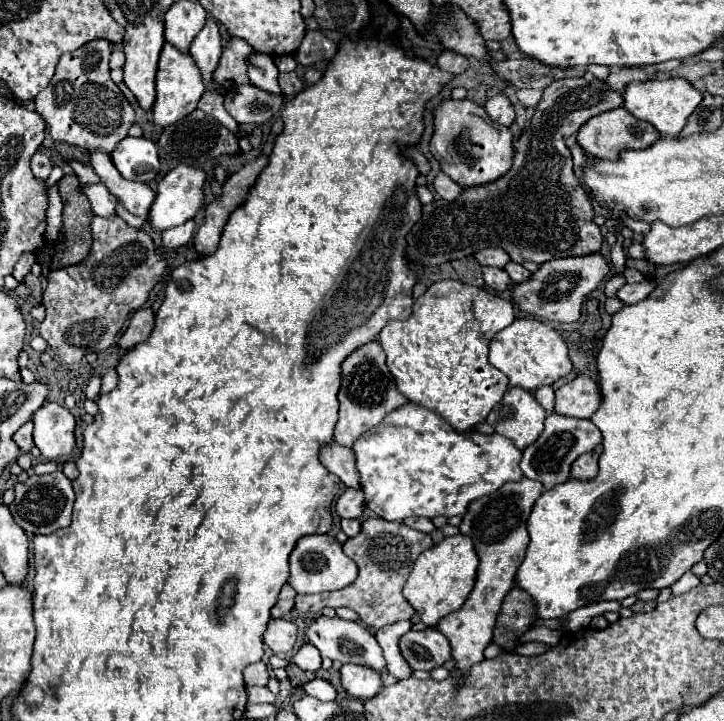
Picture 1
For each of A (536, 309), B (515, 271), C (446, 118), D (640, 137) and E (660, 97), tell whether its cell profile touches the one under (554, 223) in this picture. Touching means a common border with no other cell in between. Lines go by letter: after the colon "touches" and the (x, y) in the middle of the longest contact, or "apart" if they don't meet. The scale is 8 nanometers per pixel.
A: touches (569, 256)
B: touches (516, 262)
C: touches (500, 176)
D: touches (597, 114)
E: touches (622, 98)

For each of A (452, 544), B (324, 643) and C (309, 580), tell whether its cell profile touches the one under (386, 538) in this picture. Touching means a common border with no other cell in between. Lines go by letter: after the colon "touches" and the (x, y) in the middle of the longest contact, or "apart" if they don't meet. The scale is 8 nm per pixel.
A: touches (407, 579)
B: touches (365, 624)
C: touches (344, 586)

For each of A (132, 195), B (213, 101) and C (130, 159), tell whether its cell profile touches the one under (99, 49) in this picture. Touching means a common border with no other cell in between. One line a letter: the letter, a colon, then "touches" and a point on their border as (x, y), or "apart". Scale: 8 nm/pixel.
A: touches (99, 150)
B: apart
C: touches (119, 142)

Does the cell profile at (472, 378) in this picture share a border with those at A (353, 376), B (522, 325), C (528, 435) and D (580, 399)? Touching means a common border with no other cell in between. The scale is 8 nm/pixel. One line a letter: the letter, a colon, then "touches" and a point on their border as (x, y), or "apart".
A: touches (390, 372)
B: touches (488, 353)
C: touches (496, 404)
D: apart

